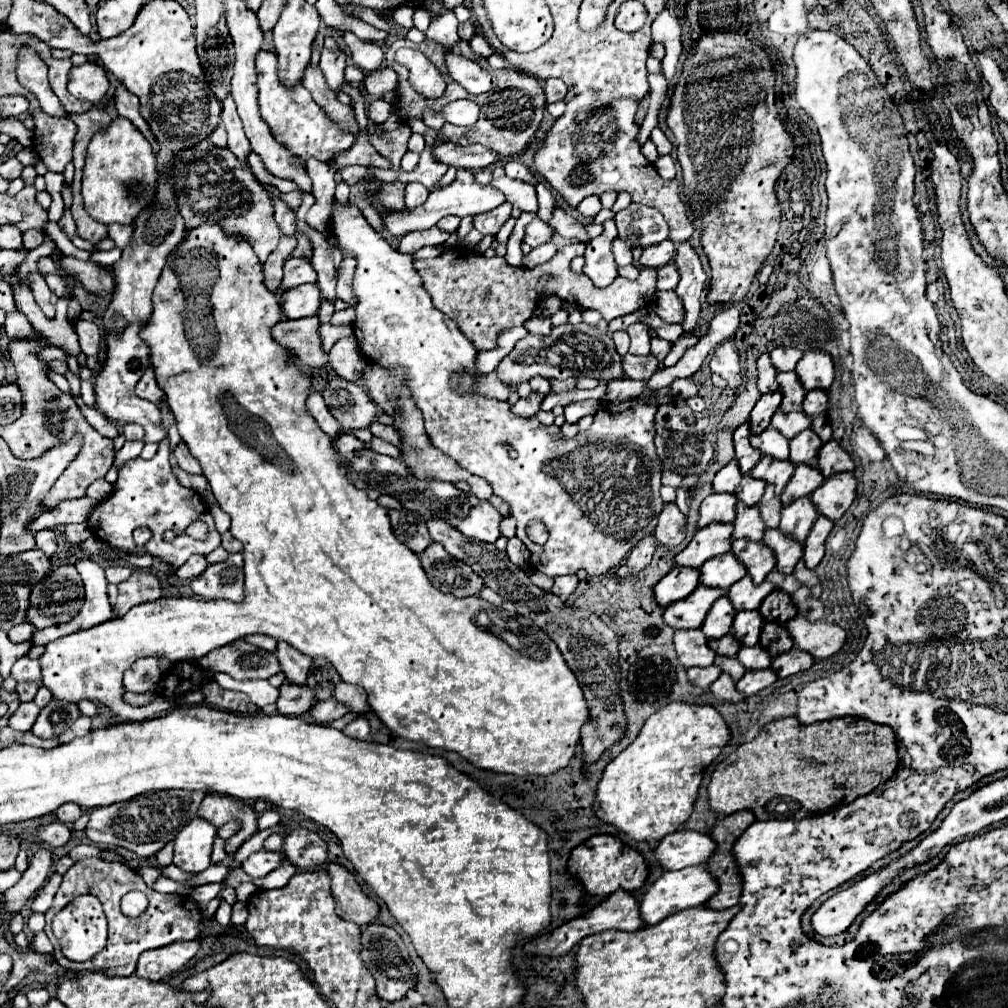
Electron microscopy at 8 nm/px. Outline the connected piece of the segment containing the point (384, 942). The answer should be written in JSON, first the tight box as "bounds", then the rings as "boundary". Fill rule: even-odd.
{"bounds":[362,923,418,1003],"boundary":[[[372,923],[362,933],[362,945],[364,945],[362,957],[364,959],[374,959],[372,971],[374,971],[374,979],[376,979],[378,997],[388,1001],[388,1003],[404,999],[406,993],[410,989],[414,989],[416,983],[418,983],[418,969],[414,967],[414,963],[412,963],[412,959],[408,955],[408,949],[404,947],[400,935],[392,927]]]}

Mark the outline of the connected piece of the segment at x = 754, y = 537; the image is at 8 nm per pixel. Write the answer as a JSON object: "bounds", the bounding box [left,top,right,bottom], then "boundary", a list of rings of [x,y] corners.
{"bounds":[734,503,764,541],"boundary":[[[738,503],[738,517],[734,521],[734,539],[750,539],[750,541],[762,541],[764,537],[764,521],[760,519],[758,505],[748,507],[746,503]]]}

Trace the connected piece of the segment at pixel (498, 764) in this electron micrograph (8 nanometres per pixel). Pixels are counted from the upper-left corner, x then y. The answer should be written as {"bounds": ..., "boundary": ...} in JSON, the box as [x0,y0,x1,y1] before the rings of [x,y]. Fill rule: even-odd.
{"bounds":[40,225,590,775],"boundary":[[[200,225],[190,229],[188,237],[178,243],[178,247],[168,255],[166,267],[162,269],[162,275],[158,279],[158,285],[152,295],[152,315],[148,321],[142,323],[140,337],[150,349],[150,363],[156,373],[158,387],[166,393],[168,405],[178,421],[178,431],[182,441],[188,445],[190,453],[200,461],[202,465],[202,475],[208,479],[210,489],[220,505],[222,511],[226,511],[232,517],[232,527],[230,533],[244,545],[244,573],[246,573],[246,597],[242,603],[228,603],[228,601],[202,601],[194,597],[184,597],[184,599],[158,599],[150,601],[144,605],[132,607],[126,615],[116,617],[112,621],[106,621],[98,627],[92,627],[88,631],[78,631],[66,637],[60,637],[52,643],[46,645],[46,653],[40,657],[40,667],[42,667],[42,679],[44,685],[52,691],[54,699],[60,701],[72,701],[78,703],[82,699],[98,701],[112,709],[118,717],[124,721],[144,721],[152,717],[160,717],[168,713],[174,705],[168,699],[156,699],[150,705],[144,707],[132,707],[124,703],[122,693],[122,675],[124,671],[140,657],[164,657],[168,661],[194,661],[208,651],[216,647],[224,647],[240,637],[252,635],[252,633],[264,633],[274,637],[276,641],[286,641],[294,649],[302,651],[304,655],[310,657],[326,657],[336,671],[340,673],[342,681],[354,683],[366,689],[368,693],[368,705],[372,711],[384,721],[386,727],[390,727],[396,735],[410,739],[414,742],[422,742],[431,748],[448,749],[458,755],[462,755],[466,761],[472,765],[486,769],[486,771],[496,771],[496,773],[510,773],[510,775],[552,775],[560,769],[564,769],[570,759],[576,753],[576,745],[580,741],[580,729],[582,725],[590,719],[588,715],[588,705],[582,693],[582,687],[572,673],[572,669],[564,663],[564,657],[560,655],[556,643],[536,627],[536,623],[530,623],[530,619],[522,619],[520,615],[510,615],[506,617],[506,611],[502,607],[494,607],[488,601],[482,601],[480,597],[464,597],[458,599],[454,595],[444,595],[438,591],[426,577],[422,563],[416,553],[412,553],[404,543],[396,539],[390,527],[388,519],[388,509],[380,507],[376,501],[368,497],[366,491],[356,489],[350,479],[348,479],[348,461],[340,457],[340,453],[334,449],[332,437],[324,435],[320,431],[318,423],[308,415],[306,409],[306,397],[310,395],[310,385],[312,377],[304,373],[296,363],[292,363],[292,353],[282,347],[280,343],[274,341],[272,337],[272,327],[282,321],[282,307],[278,301],[278,295],[272,293],[264,285],[264,273],[262,273],[262,263],[252,251],[250,243],[226,235],[220,227],[216,225]]]}

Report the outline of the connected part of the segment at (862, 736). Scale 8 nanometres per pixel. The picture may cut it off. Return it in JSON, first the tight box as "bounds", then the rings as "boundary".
{"bounds":[708,717,900,821],"boundary":[[[784,717],[768,723],[754,741],[740,745],[730,757],[716,765],[708,785],[708,799],[712,795],[712,811],[726,815],[750,809],[758,821],[802,819],[808,813],[820,813],[834,805],[852,803],[854,799],[868,795],[878,785],[886,783],[898,765],[900,759],[896,751],[896,737],[888,725],[878,725],[860,717],[840,717],[802,725],[796,717]]]}

